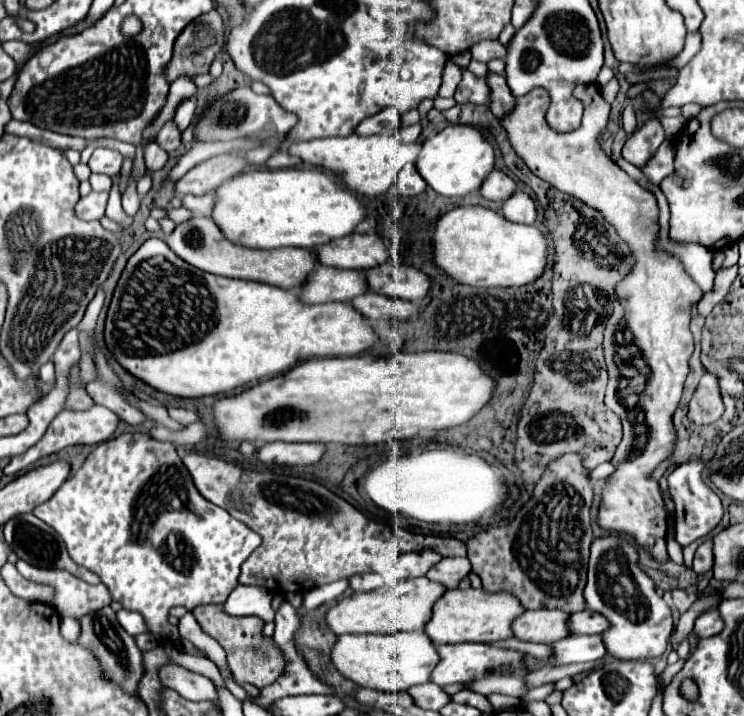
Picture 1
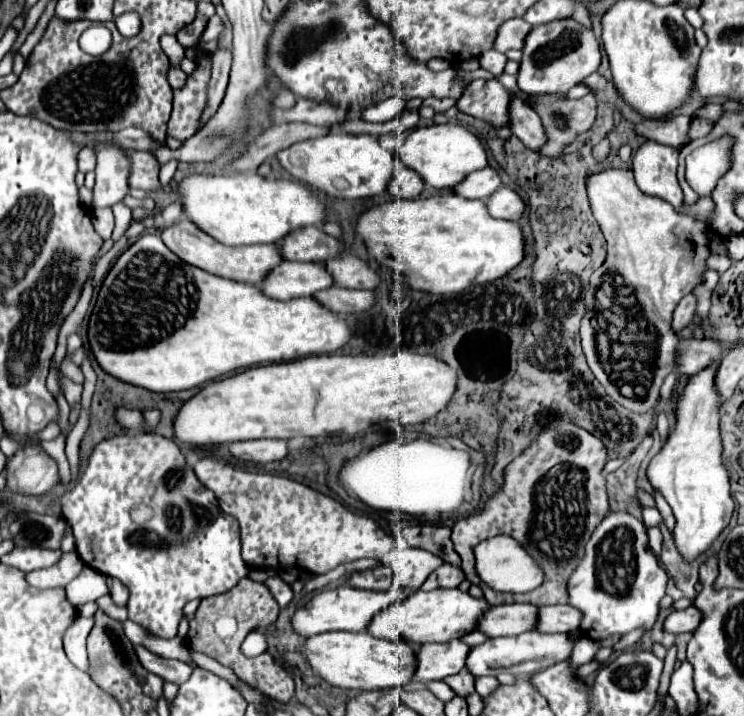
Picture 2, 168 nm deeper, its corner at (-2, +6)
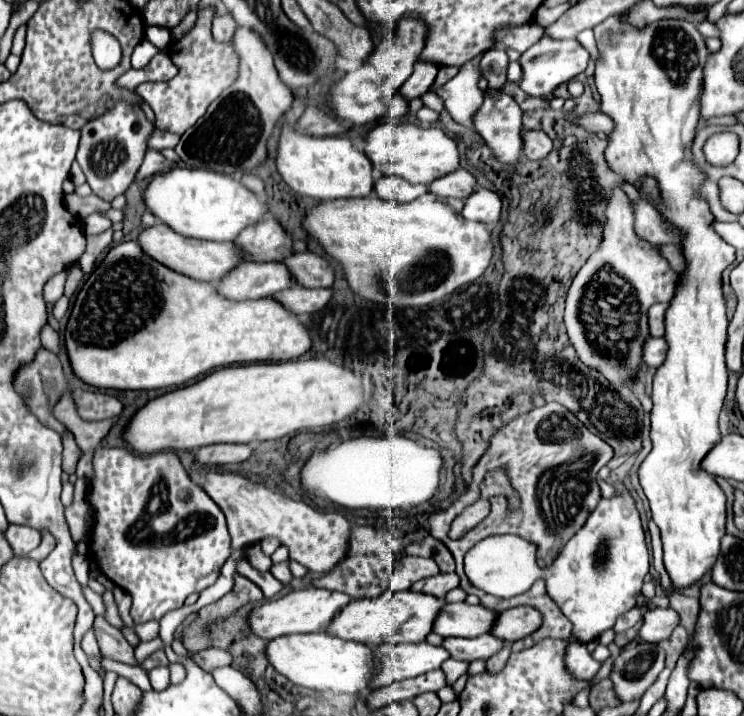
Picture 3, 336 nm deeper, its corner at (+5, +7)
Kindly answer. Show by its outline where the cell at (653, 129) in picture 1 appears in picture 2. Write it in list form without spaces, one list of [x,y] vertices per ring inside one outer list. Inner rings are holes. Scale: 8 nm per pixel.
[[[646,141],[632,159],[634,179],[636,179],[636,185],[642,189],[642,193],[652,195],[652,197],[660,197],[660,199],[668,201],[674,209],[680,209],[680,207],[684,209],[690,205],[684,205],[684,195],[682,195],[682,189],[676,179],[676,167],[678,167],[678,149],[668,147],[668,145],[660,145],[656,141]]]

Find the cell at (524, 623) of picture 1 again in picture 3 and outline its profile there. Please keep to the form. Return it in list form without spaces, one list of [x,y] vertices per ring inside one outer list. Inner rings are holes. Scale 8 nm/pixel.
[[[465,602],[447,604],[439,614],[439,620],[435,620],[435,632],[445,638],[449,636],[475,638],[491,632],[497,616],[499,612],[485,608],[483,604],[477,604],[477,606],[471,606]]]

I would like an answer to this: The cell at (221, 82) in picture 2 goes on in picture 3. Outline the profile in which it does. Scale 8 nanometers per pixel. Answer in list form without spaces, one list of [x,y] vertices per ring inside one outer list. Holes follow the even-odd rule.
[[[231,14],[217,16],[213,20],[213,38],[215,38],[215,42],[227,42],[227,40],[231,40],[233,30],[235,30],[235,20],[233,20]]]

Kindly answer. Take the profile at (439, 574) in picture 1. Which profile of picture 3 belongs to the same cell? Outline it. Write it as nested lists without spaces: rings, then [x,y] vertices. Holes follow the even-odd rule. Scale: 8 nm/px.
[[[437,574],[437,576],[431,576],[431,578],[419,580],[411,590],[443,598],[449,590],[453,590],[457,586],[459,586],[459,576],[457,574]]]

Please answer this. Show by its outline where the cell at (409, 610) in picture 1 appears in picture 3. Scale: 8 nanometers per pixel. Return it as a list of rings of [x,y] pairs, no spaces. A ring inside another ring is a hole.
[[[311,586],[311,588],[305,588],[305,590],[295,590],[295,592],[279,598],[279,600],[265,602],[265,604],[257,606],[249,614],[249,624],[251,624],[251,630],[265,640],[273,640],[273,638],[283,636],[283,634],[321,632],[323,628],[327,628],[327,624],[331,624],[335,620],[335,616],[349,602],[353,602],[353,598],[345,592],[331,592],[331,590]]]

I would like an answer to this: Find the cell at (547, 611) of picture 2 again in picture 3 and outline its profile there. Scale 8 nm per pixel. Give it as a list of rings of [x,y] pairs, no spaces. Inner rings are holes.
[[[517,606],[499,614],[499,620],[495,622],[495,628],[491,630],[491,634],[505,638],[509,642],[515,642],[539,630],[541,624],[543,624],[543,616],[537,608]]]

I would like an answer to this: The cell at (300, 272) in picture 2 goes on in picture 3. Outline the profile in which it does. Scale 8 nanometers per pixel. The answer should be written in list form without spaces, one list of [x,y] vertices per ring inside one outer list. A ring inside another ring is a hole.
[[[245,260],[217,284],[219,294],[227,296],[229,300],[253,300],[253,298],[267,298],[281,290],[287,290],[295,284],[295,278],[281,262],[251,262]]]

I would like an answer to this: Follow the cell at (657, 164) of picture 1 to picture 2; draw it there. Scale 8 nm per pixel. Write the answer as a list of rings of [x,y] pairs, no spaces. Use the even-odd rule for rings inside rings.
[[[695,119],[688,131],[690,139],[697,139],[706,136],[712,129],[712,125],[704,119]]]

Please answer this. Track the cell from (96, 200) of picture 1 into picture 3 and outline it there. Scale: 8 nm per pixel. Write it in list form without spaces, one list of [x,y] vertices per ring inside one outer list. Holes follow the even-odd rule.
[[[117,104],[111,112],[91,120],[91,124],[81,128],[77,162],[87,176],[87,184],[91,186],[93,194],[111,202],[131,186],[135,172],[143,162],[143,152],[147,150],[147,138],[151,132],[153,124],[145,118],[143,110],[129,108],[129,104]]]

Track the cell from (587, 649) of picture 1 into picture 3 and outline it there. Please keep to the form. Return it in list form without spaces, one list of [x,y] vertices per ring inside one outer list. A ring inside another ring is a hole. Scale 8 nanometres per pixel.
[[[483,634],[477,638],[447,638],[443,642],[443,648],[451,652],[451,658],[463,660],[463,662],[475,662],[475,660],[487,662],[505,646],[509,646],[507,640],[491,634]]]

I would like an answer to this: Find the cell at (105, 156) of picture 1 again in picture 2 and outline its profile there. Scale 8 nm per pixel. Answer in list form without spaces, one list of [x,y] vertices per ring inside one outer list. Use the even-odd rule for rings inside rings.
[[[128,151],[128,157],[132,159],[132,171],[130,171],[130,187],[142,189],[142,191],[158,191],[162,189],[158,181],[158,159],[152,153],[146,151]]]

